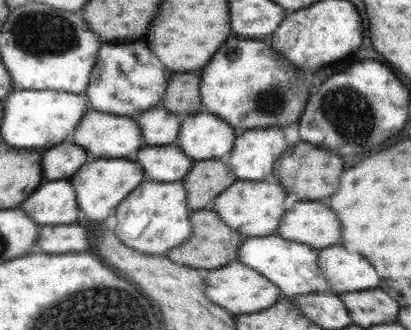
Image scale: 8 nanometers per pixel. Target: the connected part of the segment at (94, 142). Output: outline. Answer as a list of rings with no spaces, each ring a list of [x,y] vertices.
[[[88,109],[80,117],[78,126],[72,132],[69,140],[76,146],[83,148],[86,155],[89,156],[87,161],[96,158],[131,159],[143,146],[142,135],[140,135],[140,129],[136,125],[135,118],[110,115],[92,109]]]

